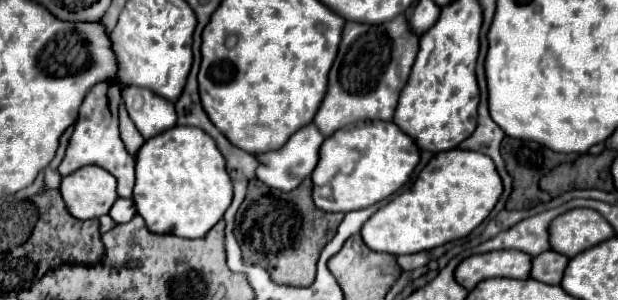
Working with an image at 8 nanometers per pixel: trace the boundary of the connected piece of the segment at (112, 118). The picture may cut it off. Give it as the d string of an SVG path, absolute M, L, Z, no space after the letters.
M103 81L97 83L85 97L81 109L79 109L79 119L75 123L65 159L59 167L59 173L71 175L73 171L77 171L79 167L85 165L97 165L103 167L107 171L111 171L111 175L117 177L117 193L119 197L131 197L133 185L135 185L135 161L133 157L125 151L125 145L119 137L119 115L117 115L117 107L119 107L119 91L113 93L113 87L117 87L113 81Z

